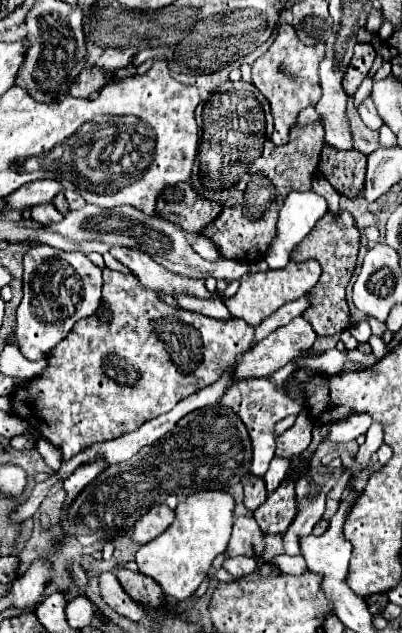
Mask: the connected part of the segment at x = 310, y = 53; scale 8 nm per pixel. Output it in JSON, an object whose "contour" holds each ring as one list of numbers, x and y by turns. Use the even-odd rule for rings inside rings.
{"contour":[[280,26,274,44,268,48,264,56,260,56,252,64,252,84,264,94,270,102,272,116,274,116,274,132,272,142,276,146,284,146,288,142,290,130,296,126,298,112,314,106,320,100,320,78,318,78,318,64,324,60,324,44,304,46,292,26]]}

